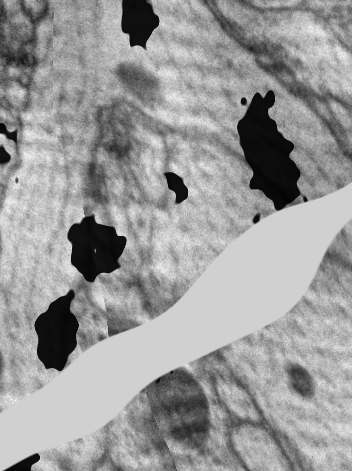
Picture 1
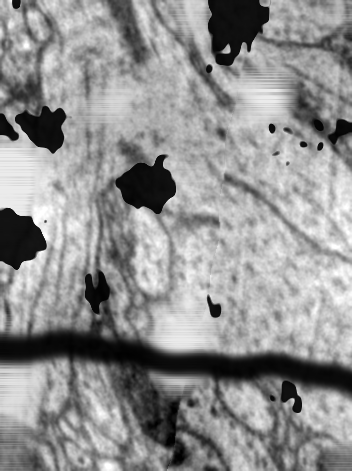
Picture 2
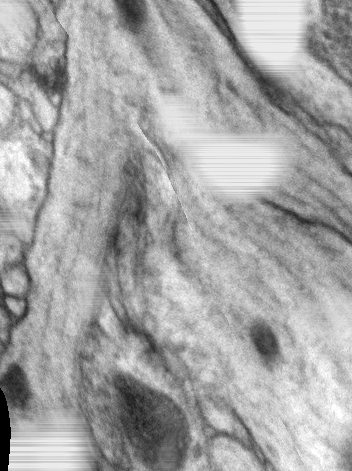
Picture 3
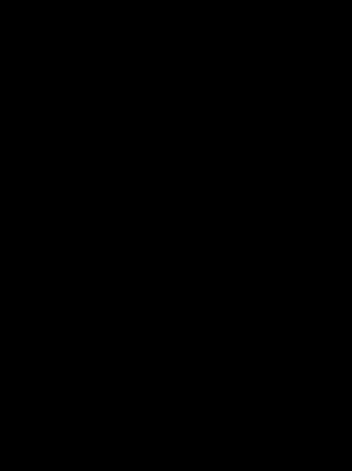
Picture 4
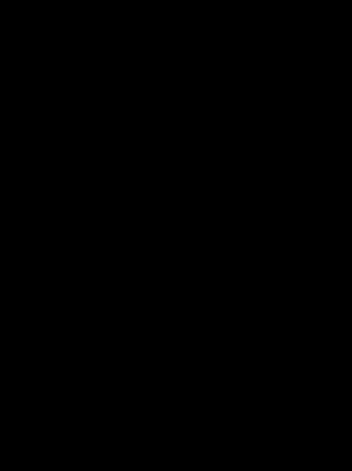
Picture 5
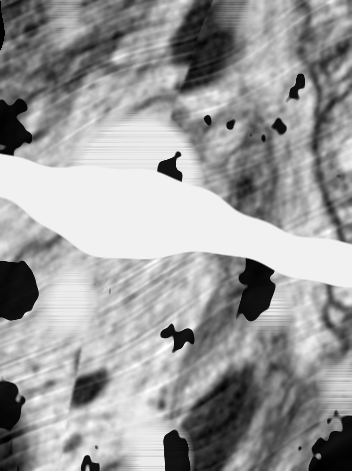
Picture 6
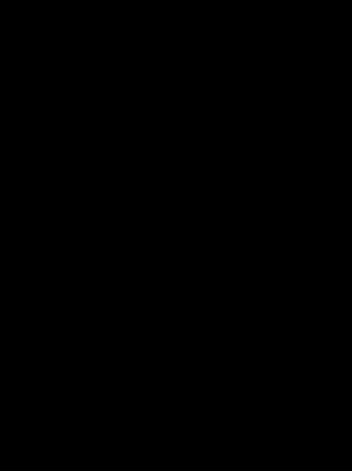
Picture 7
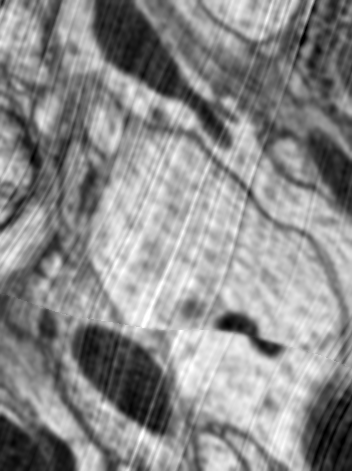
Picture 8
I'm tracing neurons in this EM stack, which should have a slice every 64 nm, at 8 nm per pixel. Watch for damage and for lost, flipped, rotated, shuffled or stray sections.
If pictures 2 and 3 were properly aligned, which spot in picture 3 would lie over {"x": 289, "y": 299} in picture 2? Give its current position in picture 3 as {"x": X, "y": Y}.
{"x": 278, "y": 270}

